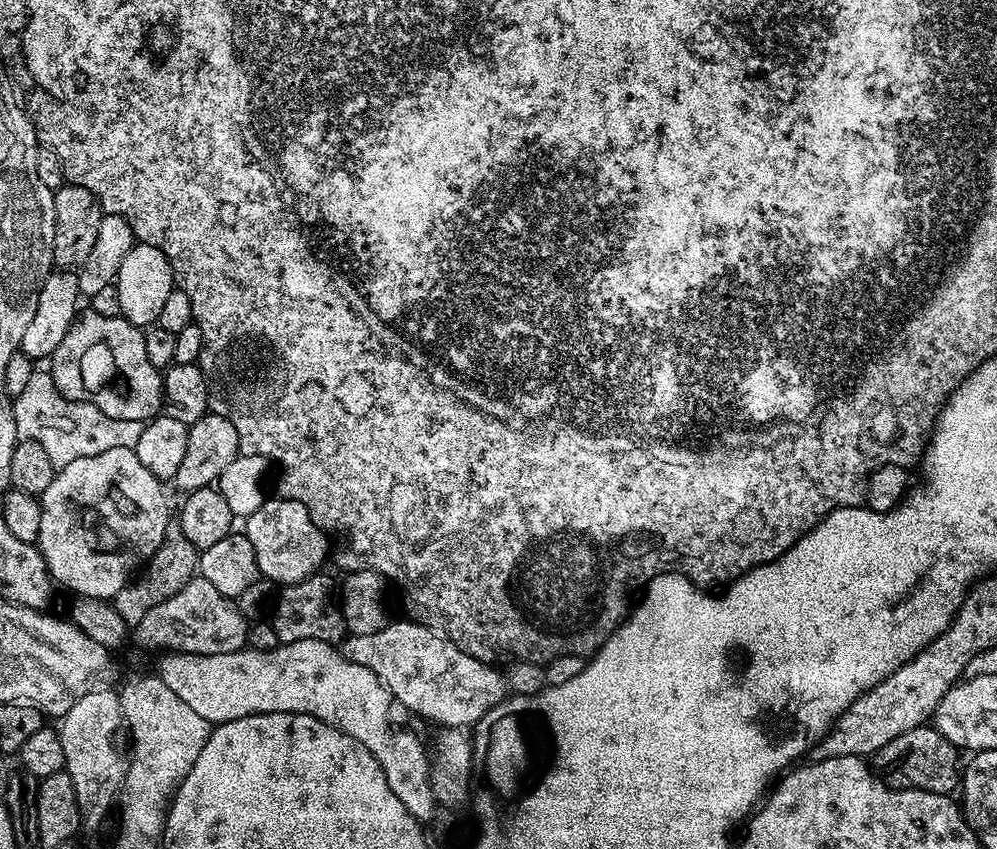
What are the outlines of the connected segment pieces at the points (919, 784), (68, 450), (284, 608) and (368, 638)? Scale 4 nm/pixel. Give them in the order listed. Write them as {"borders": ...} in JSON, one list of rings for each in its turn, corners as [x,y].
{"borders":[[[[921,726],[894,738],[894,742],[886,742],[886,746],[876,752],[874,768],[880,779],[890,788],[921,788],[927,792],[952,794],[957,791],[962,780],[962,760],[960,764],[956,756],[959,756],[957,748],[941,732],[932,726]]],[[[33,370],[30,383],[12,401],[14,426],[20,440],[36,440],[50,454],[50,462],[62,469],[78,458],[90,458],[105,450],[135,449],[145,426],[142,420],[123,420],[102,414],[93,404],[68,400],[56,388],[47,371]]],[[[325,574],[308,576],[302,582],[279,589],[270,613],[270,623],[278,630],[281,644],[293,644],[299,640],[326,640],[340,642],[345,639],[344,615],[338,603],[338,588]]],[[[403,618],[397,622],[390,622],[378,634],[349,635],[346,640],[346,655],[349,660],[358,662],[358,666],[366,666],[381,682],[406,706],[409,713],[425,716],[428,720],[438,720],[439,725],[450,728],[467,729],[488,714],[494,706],[504,704],[506,680],[502,672],[491,663],[474,658],[462,651],[454,640],[439,633],[425,624],[418,624],[411,618]]]]}

